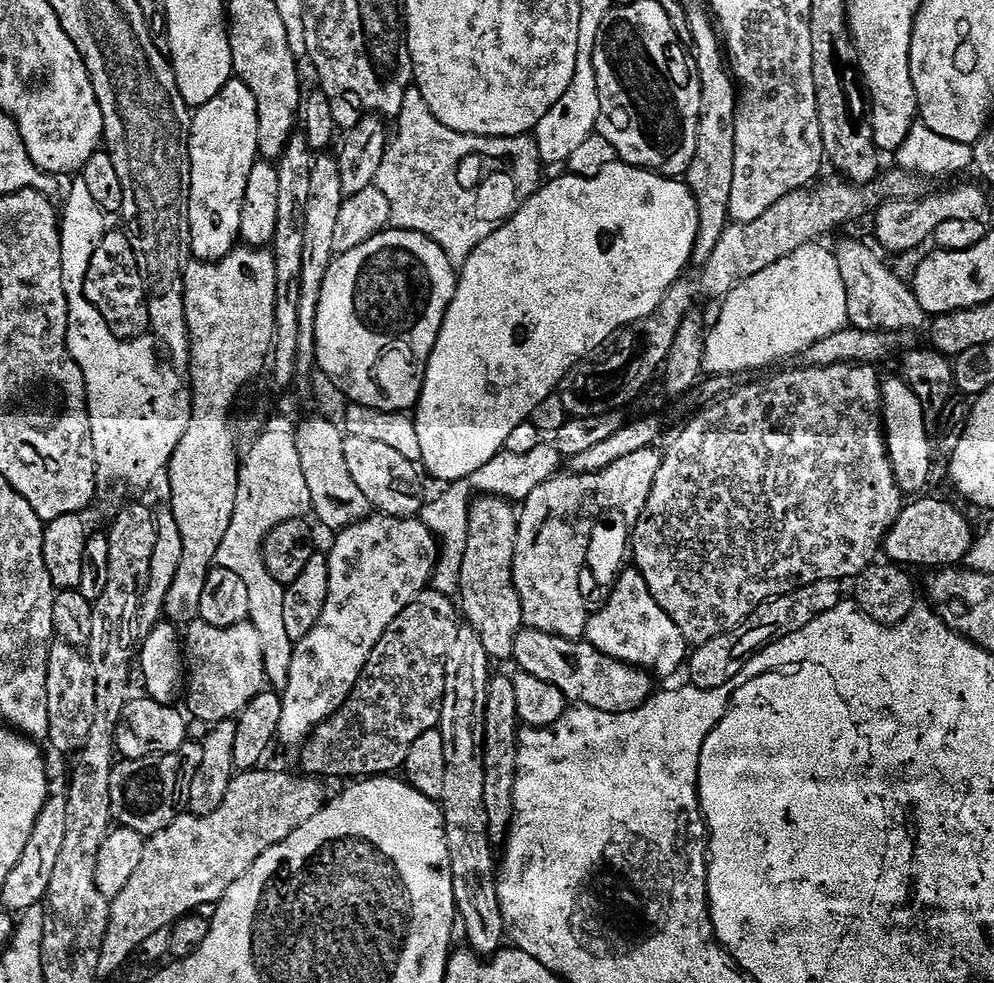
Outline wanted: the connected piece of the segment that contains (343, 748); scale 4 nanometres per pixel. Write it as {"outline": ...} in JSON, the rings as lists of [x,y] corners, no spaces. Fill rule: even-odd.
{"outline":[[[433,588],[420,592],[386,628],[350,698],[301,747],[301,768],[314,778],[361,780],[399,771],[415,740],[439,727],[446,658],[461,627],[455,601]]]}

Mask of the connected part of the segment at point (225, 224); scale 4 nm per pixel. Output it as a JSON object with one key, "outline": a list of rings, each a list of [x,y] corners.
{"outline":[[[238,78],[232,79],[206,106],[193,113],[190,138],[191,194],[188,203],[192,256],[212,263],[229,255],[240,237],[242,202],[250,170],[258,162],[258,112],[253,92]]]}

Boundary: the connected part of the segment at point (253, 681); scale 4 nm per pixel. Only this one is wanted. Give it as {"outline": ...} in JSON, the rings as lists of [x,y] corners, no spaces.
{"outline":[[[198,619],[193,624],[187,625],[182,636],[182,647],[186,665],[186,700],[188,696],[189,708],[187,711],[191,718],[202,719],[211,726],[218,725],[224,720],[238,717],[252,699],[265,691],[262,641],[258,639],[258,630],[254,630],[251,622],[219,628]]]}

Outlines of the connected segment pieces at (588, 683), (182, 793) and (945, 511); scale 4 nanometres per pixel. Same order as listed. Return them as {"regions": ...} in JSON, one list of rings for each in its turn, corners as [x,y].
{"regions":[[[[525,626],[514,642],[512,660],[519,671],[558,686],[566,699],[576,706],[603,712],[633,712],[654,695],[653,677],[644,669],[618,662],[584,640],[567,640]]],[[[185,742],[176,752],[137,760],[121,759],[110,774],[112,819],[119,827],[129,828],[147,838],[166,830],[181,815],[190,794],[190,782],[202,762],[199,743]]],[[[922,498],[913,499],[911,502],[905,503],[904,509],[900,512],[900,517],[896,519],[894,522],[894,526],[889,530],[888,535],[884,538],[884,543],[882,545],[882,552],[885,557],[893,565],[897,566],[909,566],[908,564],[913,564],[916,568],[928,568],[927,570],[936,570],[939,569],[941,566],[956,566],[959,565],[961,562],[967,561],[968,559],[968,551],[971,550],[972,545],[974,543],[974,531],[972,532],[972,528],[968,525],[967,520],[964,518],[963,514],[959,512],[958,509],[955,508],[952,504],[947,504],[944,500],[918,500]]]]}

